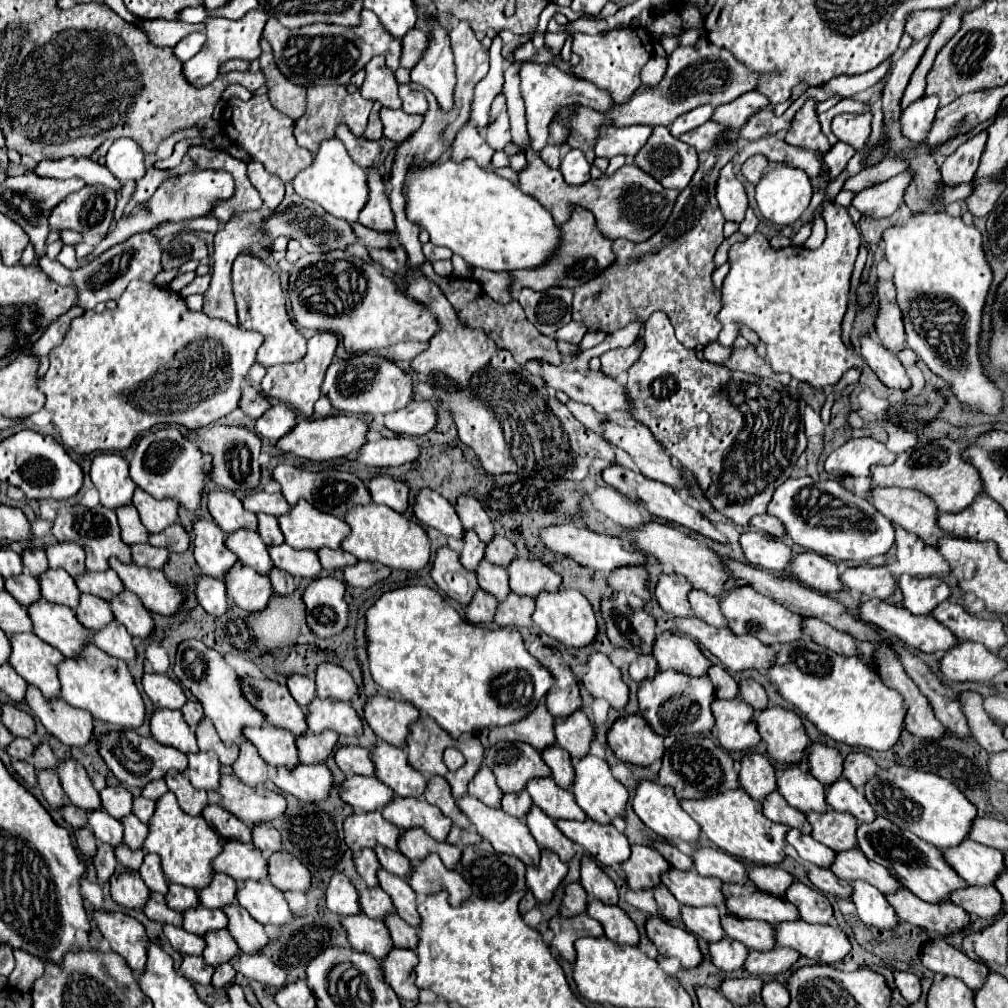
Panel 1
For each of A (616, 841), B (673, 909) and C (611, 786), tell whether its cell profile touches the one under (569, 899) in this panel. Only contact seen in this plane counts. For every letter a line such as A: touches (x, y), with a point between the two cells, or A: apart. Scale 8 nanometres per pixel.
A: apart
B: apart
C: apart

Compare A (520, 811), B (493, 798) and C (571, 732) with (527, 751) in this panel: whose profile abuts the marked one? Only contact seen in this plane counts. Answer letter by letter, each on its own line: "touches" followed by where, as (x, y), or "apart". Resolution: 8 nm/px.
A: touches (514, 794)
B: touches (494, 777)
C: apart

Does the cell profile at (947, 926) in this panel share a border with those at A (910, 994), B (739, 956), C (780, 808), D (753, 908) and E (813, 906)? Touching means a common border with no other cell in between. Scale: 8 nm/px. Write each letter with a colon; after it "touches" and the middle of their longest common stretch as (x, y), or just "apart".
A: apart
B: apart
C: apart
D: apart
E: apart

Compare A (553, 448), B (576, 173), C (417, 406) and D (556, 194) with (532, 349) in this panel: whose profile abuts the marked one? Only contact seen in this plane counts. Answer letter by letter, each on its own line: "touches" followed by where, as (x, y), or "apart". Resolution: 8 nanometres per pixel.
A: touches (465, 323)
B: apart
C: apart
D: apart

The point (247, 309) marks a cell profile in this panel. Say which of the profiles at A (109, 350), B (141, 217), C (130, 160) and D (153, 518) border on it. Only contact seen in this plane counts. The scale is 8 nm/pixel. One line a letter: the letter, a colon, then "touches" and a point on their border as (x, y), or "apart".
A: touches (259, 334)
B: apart
C: apart
D: apart

